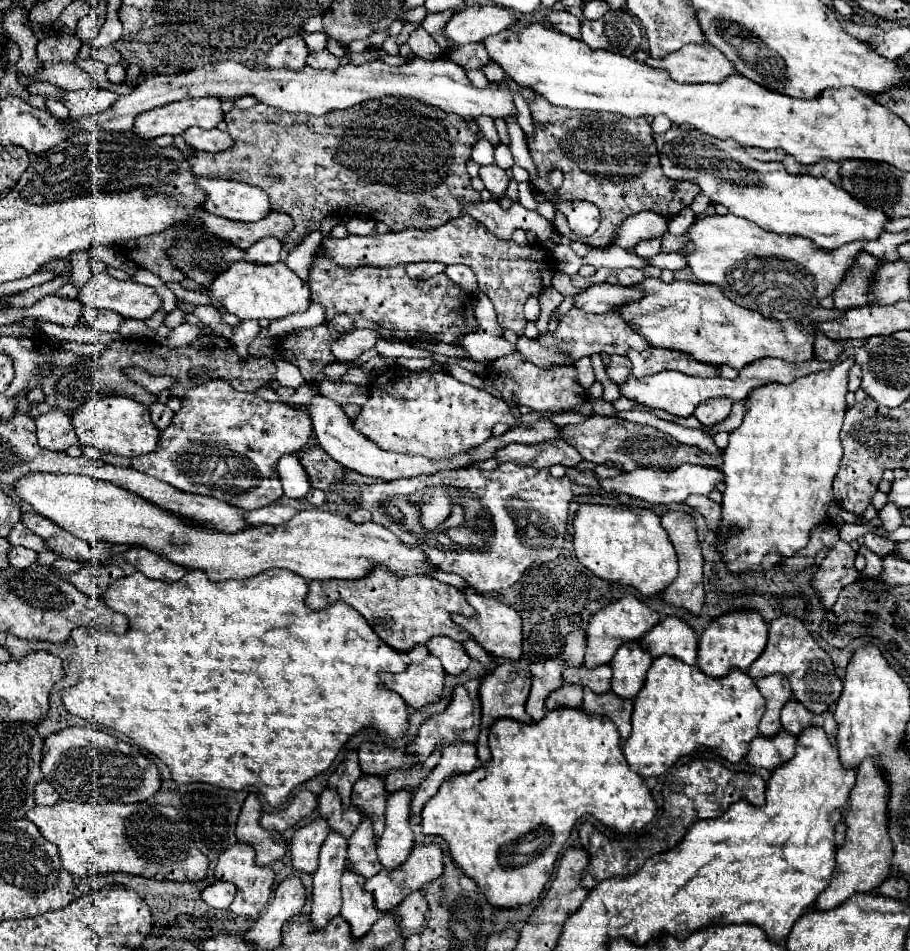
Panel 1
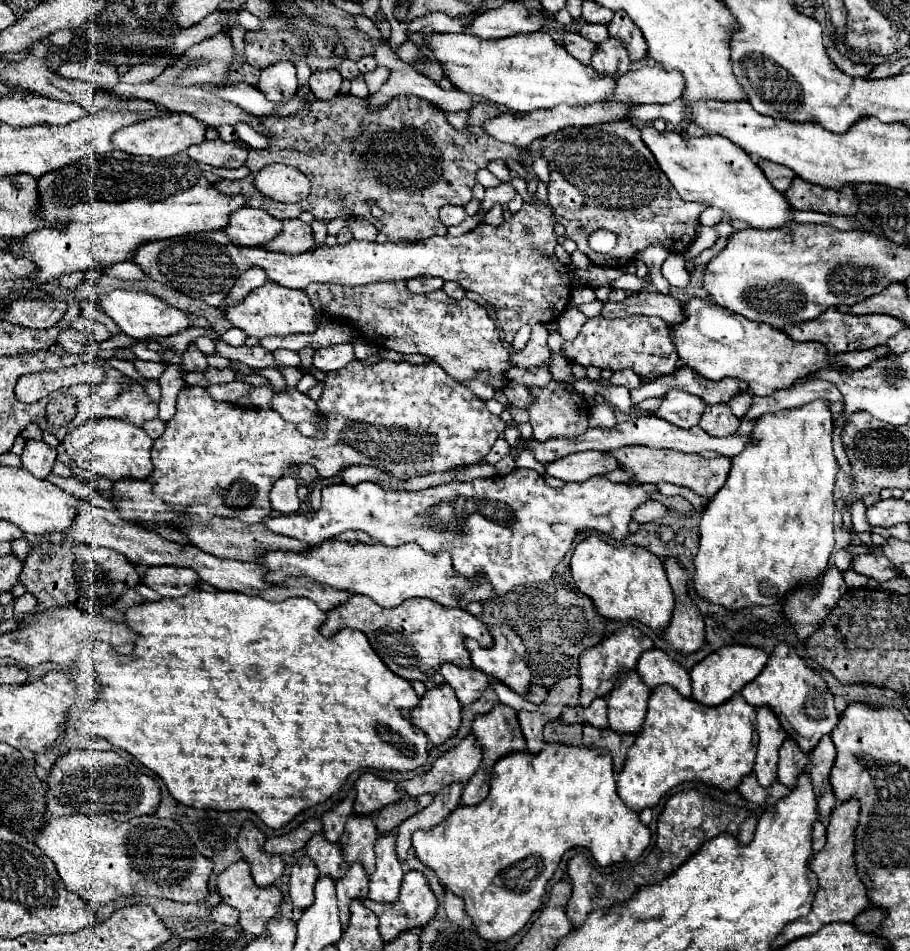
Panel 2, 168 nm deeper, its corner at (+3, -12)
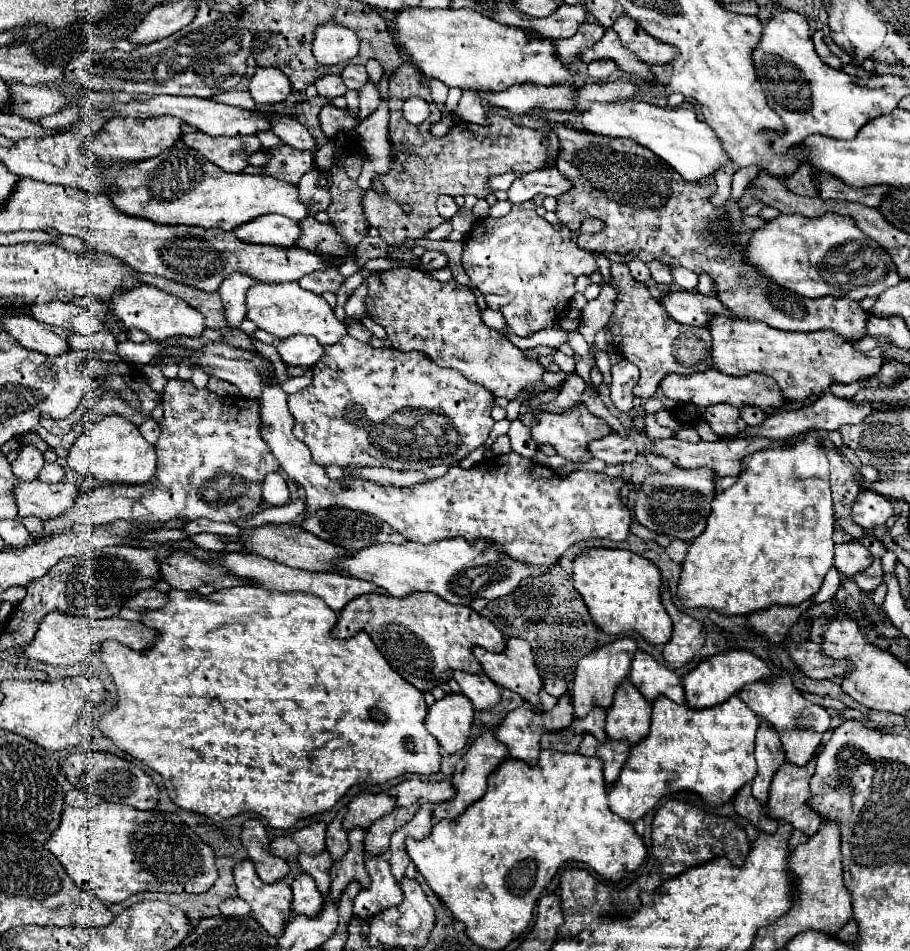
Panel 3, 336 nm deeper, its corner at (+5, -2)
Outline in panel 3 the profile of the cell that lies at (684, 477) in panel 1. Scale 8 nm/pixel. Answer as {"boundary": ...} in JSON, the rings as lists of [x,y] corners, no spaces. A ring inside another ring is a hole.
{"boundary":[[[279,384],[267,386],[259,402],[261,436],[271,446],[271,452],[287,476],[303,476],[303,486],[307,486],[307,508],[295,518],[297,526],[317,510],[341,506],[381,518],[411,542],[429,544],[433,540],[455,536],[465,538],[469,544],[487,540],[503,552],[509,552],[509,558],[527,566],[555,564],[571,544],[587,538],[609,538],[619,542],[629,534],[631,512],[619,496],[621,478],[587,470],[575,470],[563,478],[551,468],[509,452],[493,456],[485,466],[477,464],[469,470],[455,464],[445,476],[425,480],[411,488],[381,486],[355,476],[351,476],[351,484],[347,484],[345,480],[331,480],[323,466],[311,462],[309,448],[293,436],[295,418],[287,408],[287,394]],[[525,480],[531,480],[531,484],[527,486]]]}

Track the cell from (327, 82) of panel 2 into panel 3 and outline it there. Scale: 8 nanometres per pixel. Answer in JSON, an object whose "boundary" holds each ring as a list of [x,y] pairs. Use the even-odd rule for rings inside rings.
{"boundary":[[[327,74],[327,76],[321,76],[315,80],[315,88],[321,96],[325,98],[335,98],[335,96],[341,96],[345,94],[347,86],[343,84],[341,76],[339,74]]]}

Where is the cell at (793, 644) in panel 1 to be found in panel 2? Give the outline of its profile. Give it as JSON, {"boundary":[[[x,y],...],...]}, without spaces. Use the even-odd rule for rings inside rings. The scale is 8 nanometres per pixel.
{"boundary":[[[789,644],[775,646],[763,672],[753,682],[749,682],[741,690],[741,694],[747,700],[747,704],[755,708],[771,708],[785,732],[797,742],[797,746],[805,754],[811,754],[819,740],[825,734],[831,734],[833,728],[839,724],[839,716],[833,706],[833,694],[827,690],[825,680],[815,670],[807,668]]]}

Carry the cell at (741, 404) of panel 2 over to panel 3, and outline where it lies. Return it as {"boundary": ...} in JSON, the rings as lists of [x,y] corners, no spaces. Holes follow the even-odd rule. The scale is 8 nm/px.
{"boundary":[[[741,406],[739,408],[739,414],[741,414],[741,418],[749,424],[749,426],[753,426],[753,424],[761,424],[763,420],[765,420],[765,414],[761,412],[761,408],[757,408],[757,406]]]}

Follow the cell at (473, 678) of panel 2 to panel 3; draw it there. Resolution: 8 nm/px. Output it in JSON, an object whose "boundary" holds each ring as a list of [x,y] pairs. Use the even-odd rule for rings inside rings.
{"boundary":[[[461,670],[453,672],[453,678],[461,686],[463,694],[473,702],[477,710],[487,710],[495,706],[501,698],[501,690],[495,682],[491,682],[483,672],[479,674],[467,674]]]}

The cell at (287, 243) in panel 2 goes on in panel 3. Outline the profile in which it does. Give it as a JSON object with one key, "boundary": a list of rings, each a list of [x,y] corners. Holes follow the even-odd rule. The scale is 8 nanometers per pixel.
{"boundary":[[[307,216],[299,222],[301,236],[297,238],[297,246],[303,250],[311,250],[325,256],[347,256],[349,248],[343,244],[339,234],[331,224],[321,224],[315,218]]]}

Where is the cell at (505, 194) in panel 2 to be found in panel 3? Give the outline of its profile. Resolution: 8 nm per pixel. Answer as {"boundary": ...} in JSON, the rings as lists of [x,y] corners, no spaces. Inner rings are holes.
{"boundary":[[[553,166],[549,170],[537,170],[523,174],[521,178],[515,178],[511,188],[507,190],[509,200],[513,204],[521,204],[531,200],[535,194],[545,194],[545,196],[559,196],[565,190],[569,190],[571,182],[559,174],[559,170]]]}

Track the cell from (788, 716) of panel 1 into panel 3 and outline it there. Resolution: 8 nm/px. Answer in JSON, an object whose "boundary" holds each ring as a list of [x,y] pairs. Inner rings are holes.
{"boundary":[[[813,756],[813,760],[809,760],[809,764],[805,764],[805,766],[795,766],[789,760],[785,760],[781,764],[781,768],[773,776],[771,796],[769,796],[769,802],[767,802],[767,812],[773,818],[777,818],[777,820],[781,818],[781,820],[789,822],[793,828],[799,828],[799,830],[803,830],[809,836],[815,834],[821,828],[821,822],[823,822],[823,818],[809,804],[809,798],[811,798],[809,782],[811,782],[811,776],[815,772],[815,758],[817,756]]]}

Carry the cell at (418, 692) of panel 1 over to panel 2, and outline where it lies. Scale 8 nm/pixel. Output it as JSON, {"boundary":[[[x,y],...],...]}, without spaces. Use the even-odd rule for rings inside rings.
{"boundary":[[[449,684],[429,690],[421,698],[421,706],[411,712],[411,722],[429,736],[433,746],[441,746],[457,734],[461,726],[461,704]]]}

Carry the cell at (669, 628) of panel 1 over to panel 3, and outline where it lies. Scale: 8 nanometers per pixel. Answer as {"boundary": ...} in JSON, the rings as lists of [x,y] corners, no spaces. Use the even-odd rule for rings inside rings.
{"boundary":[[[637,650],[633,658],[629,680],[641,690],[641,694],[649,702],[663,694],[677,704],[685,704],[685,692],[679,676],[643,650]]]}

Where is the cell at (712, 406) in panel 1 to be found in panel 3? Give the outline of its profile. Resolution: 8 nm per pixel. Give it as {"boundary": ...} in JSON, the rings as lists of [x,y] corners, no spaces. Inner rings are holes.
{"boundary":[[[713,404],[703,410],[703,420],[711,426],[711,430],[717,436],[737,436],[741,430],[747,428],[743,418],[739,416],[739,410],[725,404]]]}

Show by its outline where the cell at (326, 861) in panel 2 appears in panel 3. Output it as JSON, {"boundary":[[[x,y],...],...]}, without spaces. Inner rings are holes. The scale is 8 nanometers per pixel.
{"boundary":[[[323,850],[323,852],[319,852],[319,854],[313,854],[313,856],[301,854],[297,860],[299,860],[301,868],[303,868],[309,876],[313,876],[313,880],[317,882],[319,892],[325,894],[325,892],[331,890],[331,876],[329,876],[329,870],[331,870],[333,858],[331,858],[331,854],[329,854],[327,850]]]}

